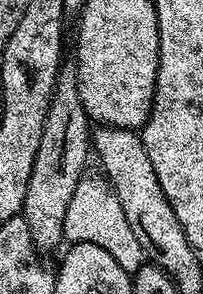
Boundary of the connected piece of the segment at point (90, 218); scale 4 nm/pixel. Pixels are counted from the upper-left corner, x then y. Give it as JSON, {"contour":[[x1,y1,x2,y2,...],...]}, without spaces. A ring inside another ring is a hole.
{"contour":[[85,176,78,188,74,188,74,197,66,207,66,224,64,225,64,242,71,244,98,244,98,248,106,248,114,260,129,276,145,265,146,255,142,244,138,244,138,236,134,236,134,228,126,220,122,212,122,204,118,204,118,196,103,177]]}

